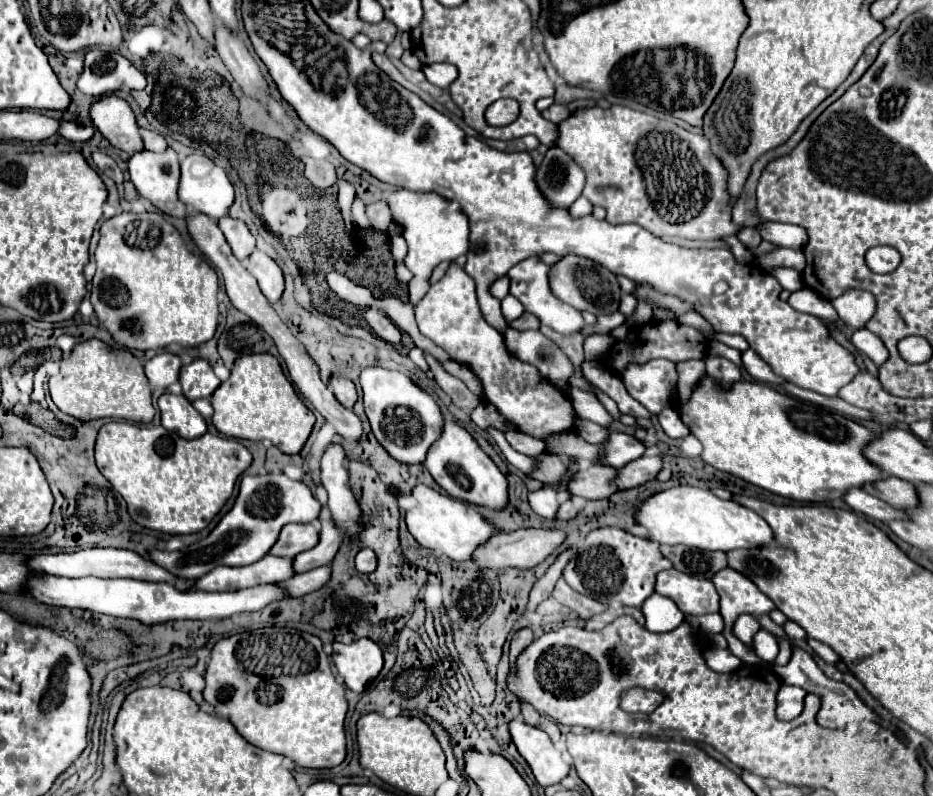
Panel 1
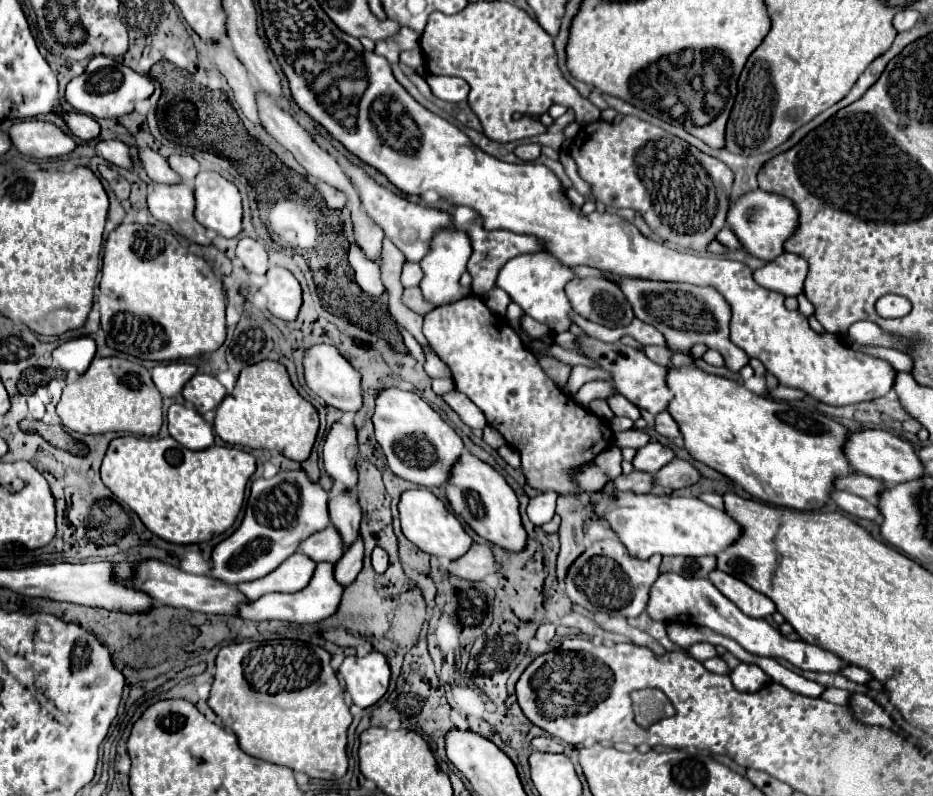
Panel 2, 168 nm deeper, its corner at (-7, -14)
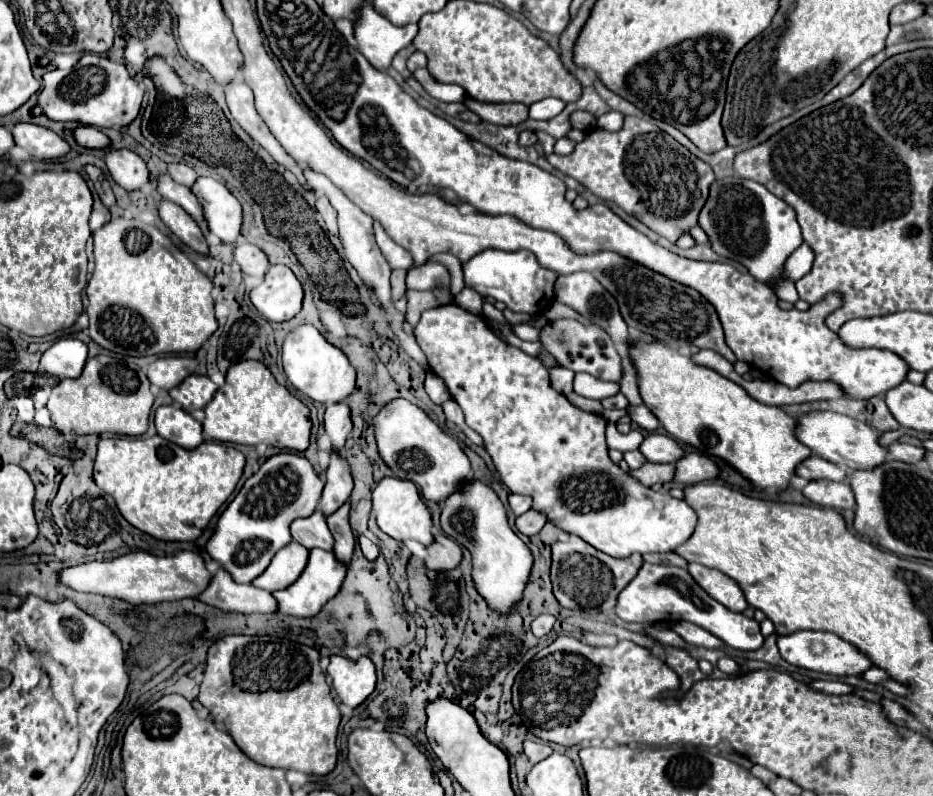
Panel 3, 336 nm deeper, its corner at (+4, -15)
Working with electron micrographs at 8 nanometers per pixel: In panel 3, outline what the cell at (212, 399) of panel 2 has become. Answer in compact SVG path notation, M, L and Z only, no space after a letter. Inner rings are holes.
M199 374L187 376L179 386L169 390L171 398L179 402L183 410L187 410L189 414L205 408L215 392L217 392L217 384L213 384L207 376L199 376Z

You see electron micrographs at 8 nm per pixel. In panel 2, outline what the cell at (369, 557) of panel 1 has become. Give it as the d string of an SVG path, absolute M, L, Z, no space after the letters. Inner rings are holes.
M376 547L372 551L372 567L376 573L382 573L384 569L388 569L388 553L382 547Z

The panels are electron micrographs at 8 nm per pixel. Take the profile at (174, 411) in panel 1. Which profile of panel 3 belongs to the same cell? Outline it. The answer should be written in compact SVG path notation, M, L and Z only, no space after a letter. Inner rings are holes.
M159 406L155 412L157 434L181 448L197 448L203 442L201 424L181 408Z

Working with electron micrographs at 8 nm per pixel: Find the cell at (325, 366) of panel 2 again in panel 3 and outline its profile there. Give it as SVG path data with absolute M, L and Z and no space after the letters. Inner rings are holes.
M303 324L295 328L283 342L283 370L289 378L289 382L303 392L305 396L313 398L315 402L323 404L337 404L347 400L347 396L355 390L355 372L349 364L347 356L329 344L315 326Z

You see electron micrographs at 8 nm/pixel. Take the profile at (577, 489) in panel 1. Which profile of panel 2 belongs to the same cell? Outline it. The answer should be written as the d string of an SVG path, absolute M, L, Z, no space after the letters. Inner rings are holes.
M632 471L630 475L620 475L612 483L612 487L620 491L636 491L636 493L652 493L656 487L654 475L648 475L644 471Z

